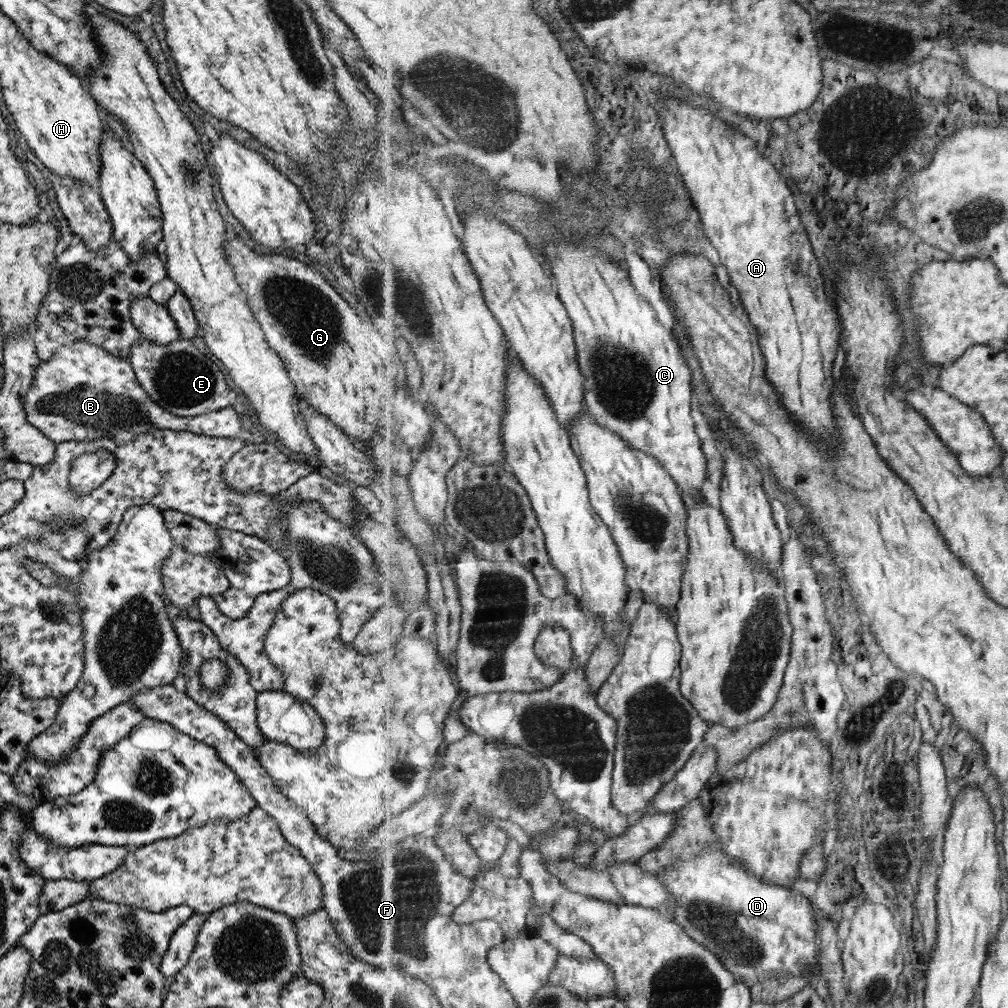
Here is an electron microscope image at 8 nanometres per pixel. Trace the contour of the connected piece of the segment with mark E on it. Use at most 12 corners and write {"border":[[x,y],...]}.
{"border":[[180,335],[141,337],[128,362],[178,417],[231,407],[221,366]]}

